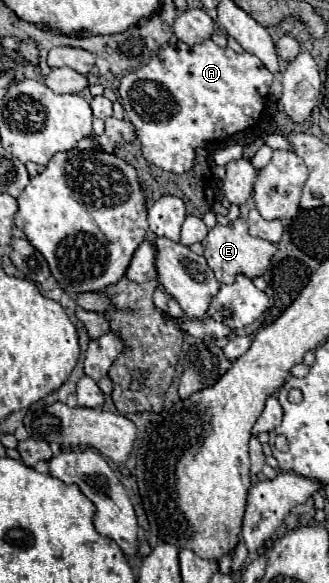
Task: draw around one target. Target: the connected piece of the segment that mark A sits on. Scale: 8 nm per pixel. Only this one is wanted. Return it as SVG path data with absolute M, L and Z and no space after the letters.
M206 40L194 46L176 42L162 48L156 56L150 58L146 66L122 78L118 94L126 118L138 132L144 158L162 170L182 174L194 166L196 148L256 126L264 110L270 86L272 72L262 64L260 58L248 52L236 54L232 48L220 48L212 40Z

